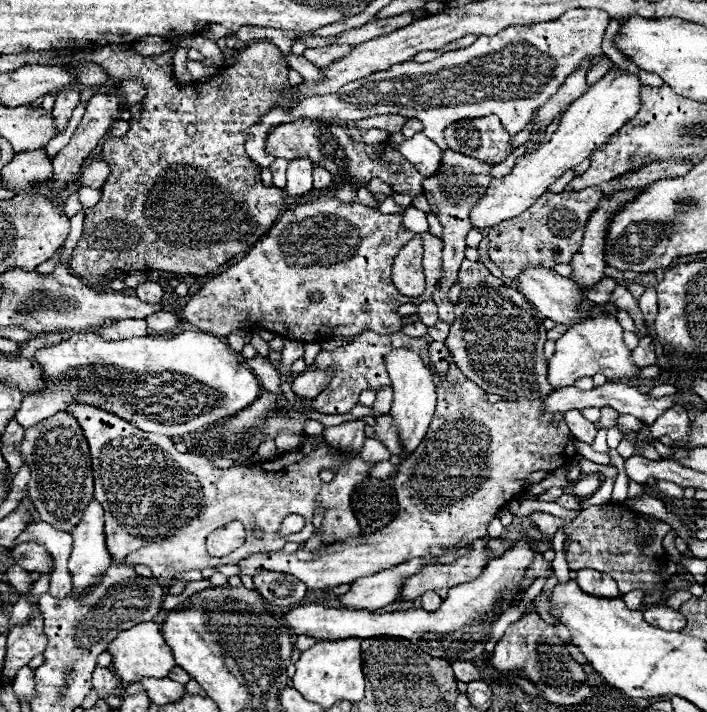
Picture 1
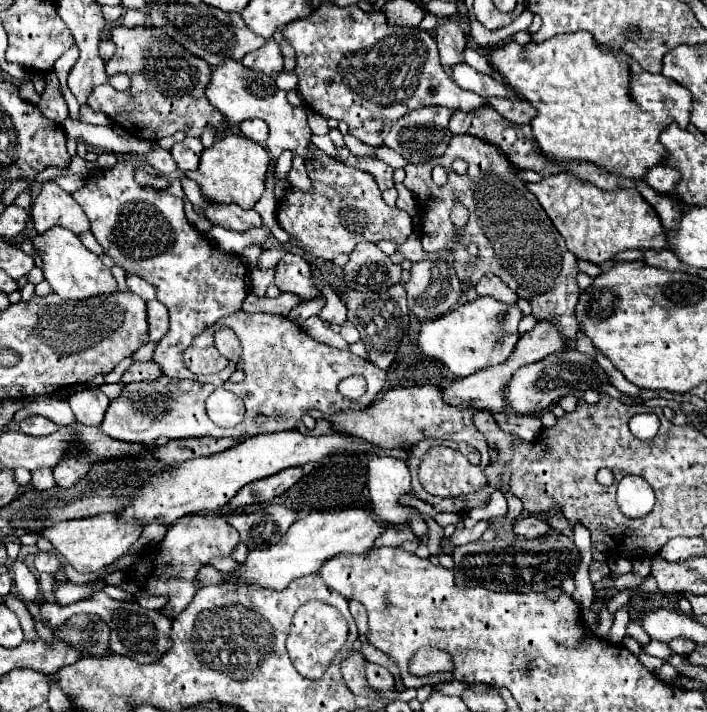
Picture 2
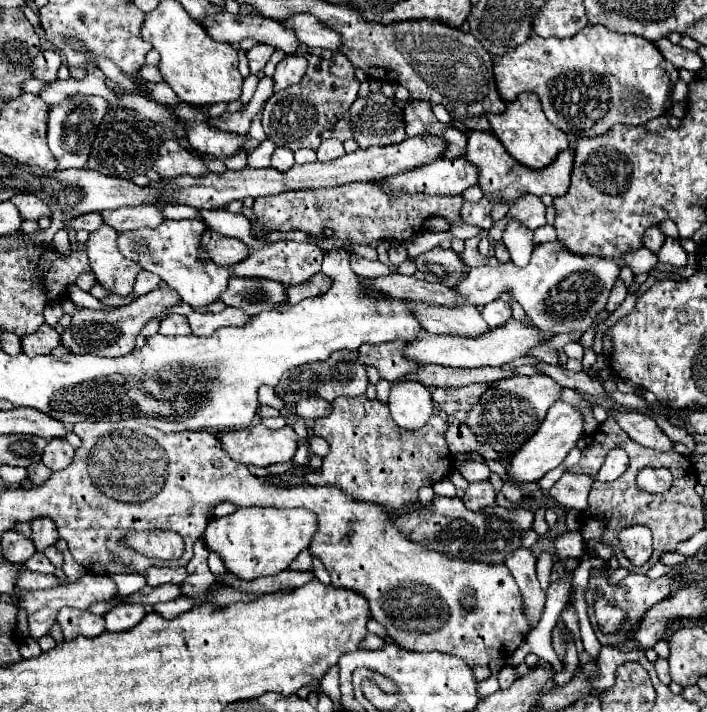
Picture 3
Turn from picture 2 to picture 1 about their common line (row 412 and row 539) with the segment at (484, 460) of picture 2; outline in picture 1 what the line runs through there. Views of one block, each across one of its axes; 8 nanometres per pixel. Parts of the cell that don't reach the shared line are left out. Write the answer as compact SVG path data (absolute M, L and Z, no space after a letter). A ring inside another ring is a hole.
M454 362L450 364L450 372L444 376L444 382L440 382L436 392L438 392L438 406L424 440L410 458L400 462L394 476L394 488L396 488L396 498L400 500L400 512L396 514L396 520L392 520L392 524L368 536L332 542L316 552L310 550L296 550L292 554L284 554L282 550L258 552L238 562L240 566L238 574L254 578L256 572L260 570L288 572L298 580L304 580L304 584L310 590L314 590L314 588L352 584L362 576L372 576L380 570L388 570L412 558L442 556L442 552L446 550L452 550L460 544L470 544L472 540L486 536L490 520L496 518L496 514L504 508L504 504L516 500L522 492L528 490L526 482L528 474L538 470L552 472L572 462L572 458L576 456L574 438L568 430L568 424L564 424L564 414L544 412L546 396L540 400L500 400L496 404L490 404L486 400L486 392L474 382L470 382L456 368Z

